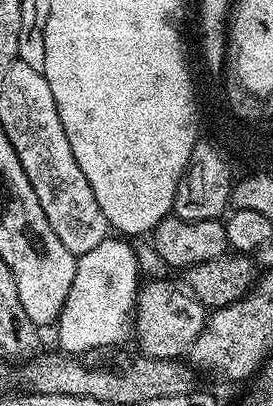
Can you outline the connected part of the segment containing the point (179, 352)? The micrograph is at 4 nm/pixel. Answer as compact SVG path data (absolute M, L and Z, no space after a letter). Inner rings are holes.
M173 278L152 279L141 284L132 331L138 335L141 354L153 359L181 360L206 328L208 308L186 290L173 283Z

